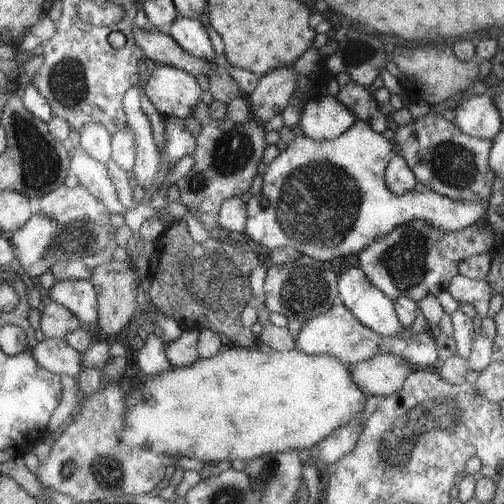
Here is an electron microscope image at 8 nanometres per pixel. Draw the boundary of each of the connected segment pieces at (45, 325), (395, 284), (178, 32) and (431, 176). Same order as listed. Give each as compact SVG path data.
M47 302L41 310L39 330L45 337L56 337L62 339L65 334L76 330L80 323L65 308L58 303Z
M411 220L393 228L385 235L376 237L366 248L363 248L356 255L357 266L363 272L365 279L389 299L404 297L417 303L424 297L436 297L441 291L446 291L448 283L458 274L457 266L461 260L485 253L491 248L494 232L487 226L489 224L481 224L481 221L478 221L457 231L445 231L423 220Z
M178 17L168 27L166 34L187 55L201 61L213 61L217 59L210 40L199 19Z
M429 112L423 117L413 119L405 126L398 126L392 142L394 143L394 152L401 156L405 165L411 170L415 181L422 184L426 191L455 201L489 199L490 187L494 177L494 173L488 166L488 153L491 147L489 139L477 139L462 134L451 122L444 120L441 113L432 114Z

